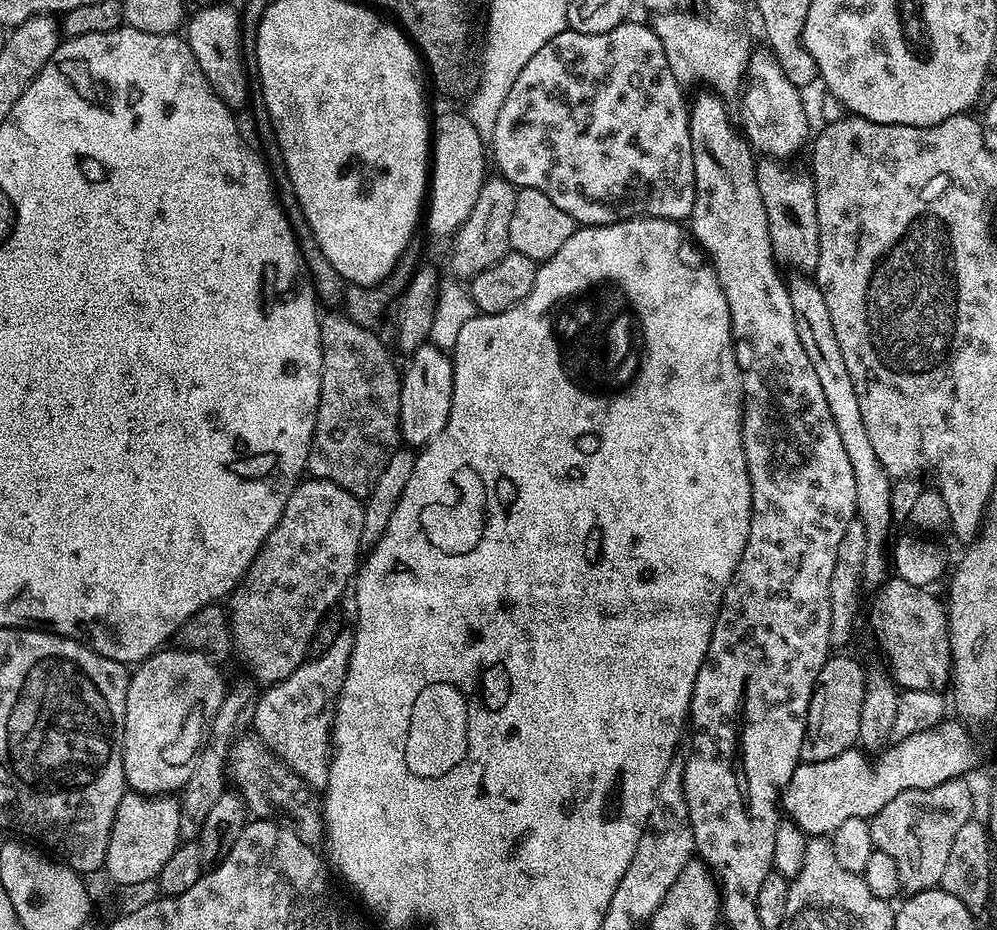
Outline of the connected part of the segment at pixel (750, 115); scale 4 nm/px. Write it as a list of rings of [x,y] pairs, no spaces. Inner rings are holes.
[[[753,51],[748,58],[748,70],[746,79],[742,85],[742,95],[739,97],[740,103],[740,120],[738,116],[738,124],[742,129],[747,141],[752,145],[753,149],[761,157],[764,158],[792,158],[800,147],[807,145],[810,140],[810,132],[808,136],[808,112],[804,109],[804,100],[801,89],[794,86],[794,82],[790,82],[790,78],[786,78],[786,74],[782,74],[782,66],[772,55],[771,51],[764,52]]]

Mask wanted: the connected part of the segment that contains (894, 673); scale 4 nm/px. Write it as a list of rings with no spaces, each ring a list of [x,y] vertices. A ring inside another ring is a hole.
[[[889,578],[875,589],[876,597],[872,600],[872,632],[876,635],[876,640],[880,643],[880,648],[884,651],[886,659],[892,663],[890,667],[890,675],[897,685],[904,690],[926,690],[927,688],[940,690],[949,683],[952,674],[952,655],[950,654],[950,642],[948,641],[948,614],[943,603],[940,604],[931,596],[931,591],[928,588],[919,588],[910,582],[899,578]]]

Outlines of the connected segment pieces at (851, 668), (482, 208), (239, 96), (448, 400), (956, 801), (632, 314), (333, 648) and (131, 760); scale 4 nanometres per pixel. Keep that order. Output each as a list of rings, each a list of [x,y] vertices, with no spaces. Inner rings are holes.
[[[836,654],[829,655],[828,660],[822,666],[822,670],[816,679],[816,688],[812,691],[810,698],[810,706],[808,707],[808,725],[804,731],[804,741],[802,742],[802,750],[800,751],[800,758],[803,763],[809,764],[810,762],[826,762],[830,758],[838,758],[838,754],[849,751],[859,741],[860,735],[858,734],[858,718],[862,718],[862,702],[864,701],[864,682],[866,679],[865,669],[860,669],[860,664],[852,656],[836,656]]]
[[[499,174],[489,175],[481,186],[481,193],[470,211],[469,217],[455,232],[452,244],[453,277],[470,282],[482,270],[490,270],[494,262],[501,260],[510,251],[510,214],[514,214],[517,187]]]
[[[208,4],[198,9],[193,16],[191,13],[187,28],[186,39],[190,50],[212,89],[226,101],[229,108],[239,110],[243,104],[245,107],[250,95],[241,48],[241,13],[237,9],[235,12],[228,4]]]
[[[431,342],[411,353],[408,369],[405,367],[400,381],[400,438],[408,448],[419,450],[425,448],[446,426],[450,418],[450,406],[454,398],[454,370],[451,355],[443,348],[437,348]]]
[[[957,778],[942,782],[933,788],[906,790],[890,798],[890,802],[886,802],[886,806],[882,806],[882,810],[878,810],[878,814],[871,817],[872,843],[875,851],[885,852],[890,854],[890,858],[894,858],[894,863],[898,865],[898,882],[905,893],[925,892],[939,885],[950,854],[950,845],[954,843],[954,834],[958,834],[959,828],[966,826],[966,822],[974,816],[972,792],[968,789],[966,781],[967,779]]]
[[[600,276],[600,280],[592,280],[592,284],[584,284],[584,288],[576,288],[576,292],[568,292],[568,296],[560,296],[560,300],[548,304],[548,336],[552,336],[552,348],[556,348],[556,364],[560,364],[564,380],[568,380],[580,396],[589,396],[592,400],[620,400],[620,396],[628,396],[628,392],[640,384],[640,376],[644,376],[648,331],[642,326],[644,316],[640,316],[635,302],[630,302],[629,294],[629,288],[624,288],[620,280]]]
[[[341,630],[328,649],[316,654],[313,660],[289,671],[285,680],[267,685],[259,693],[252,713],[251,727],[272,753],[290,770],[294,770],[313,790],[328,787],[332,723],[336,717],[336,699],[348,673],[350,654],[354,650],[355,635]]]
[[[168,646],[135,665],[126,690],[124,719],[124,783],[143,796],[176,794],[192,773],[192,762],[206,739],[206,729],[218,714],[226,695],[224,676],[215,659],[206,652]]]

